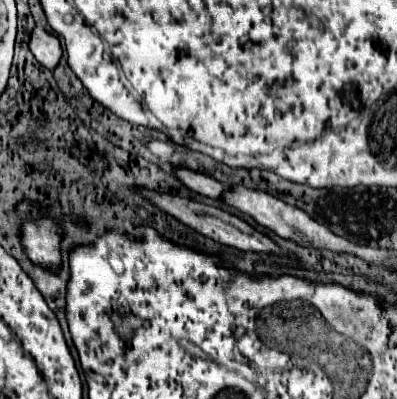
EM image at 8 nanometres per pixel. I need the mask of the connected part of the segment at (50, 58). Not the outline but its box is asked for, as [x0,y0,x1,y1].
[28,28,62,70]

